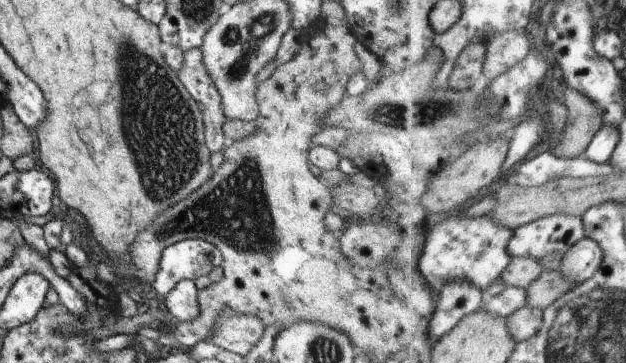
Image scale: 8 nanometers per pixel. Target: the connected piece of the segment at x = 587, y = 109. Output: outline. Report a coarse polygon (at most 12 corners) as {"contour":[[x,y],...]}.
{"contour":[[568,87],[569,121],[561,157],[585,155],[605,125],[604,111],[585,92]]}

